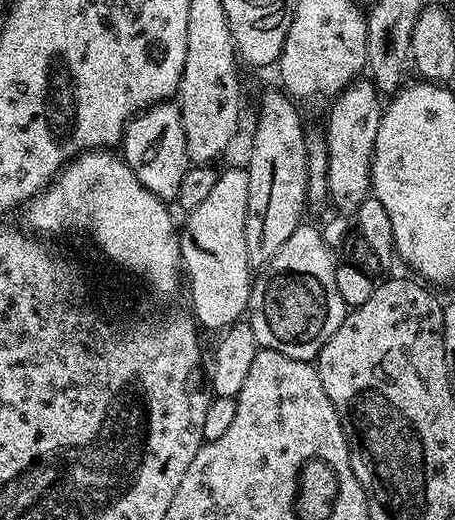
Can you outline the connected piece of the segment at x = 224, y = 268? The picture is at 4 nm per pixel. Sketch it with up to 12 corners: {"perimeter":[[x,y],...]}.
{"perimeter":[[248,168],[224,169],[180,230],[192,316],[246,316]]}

